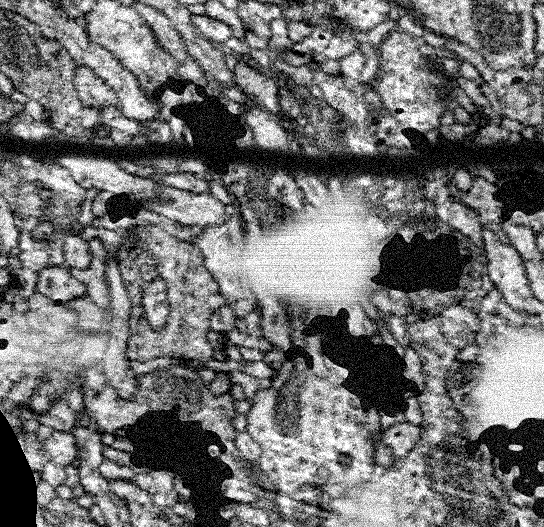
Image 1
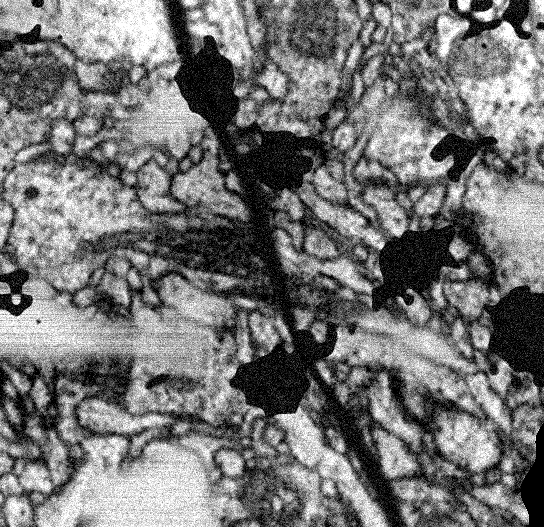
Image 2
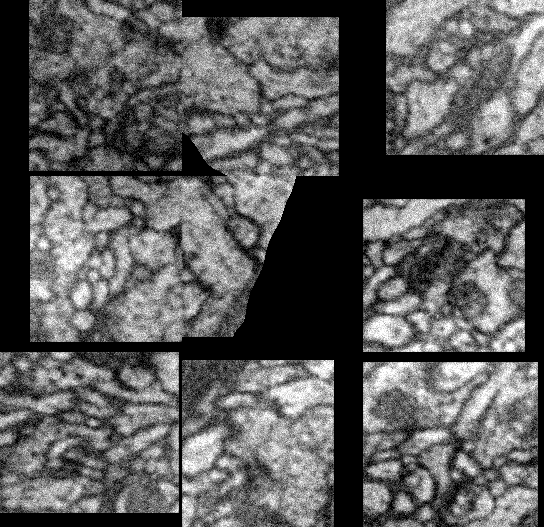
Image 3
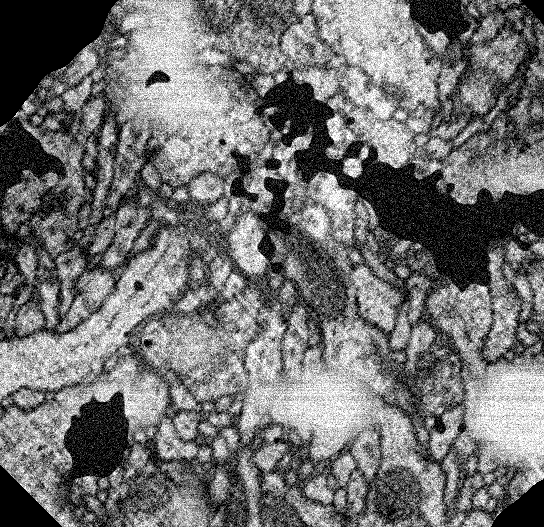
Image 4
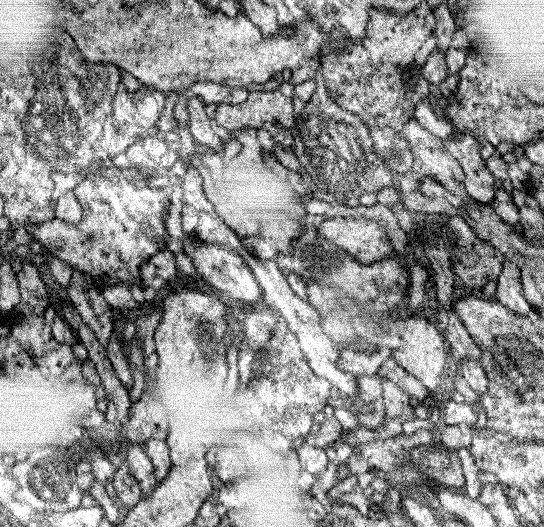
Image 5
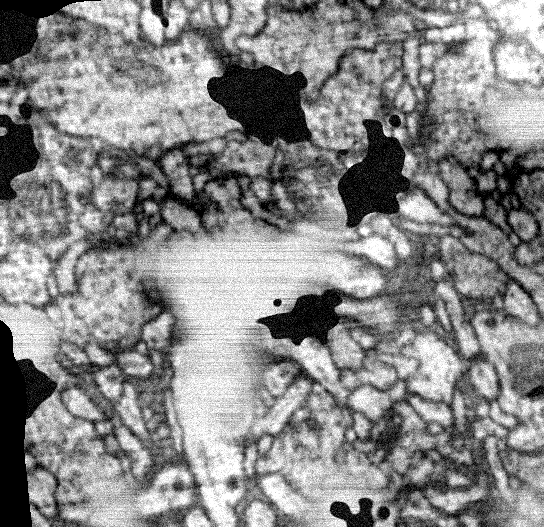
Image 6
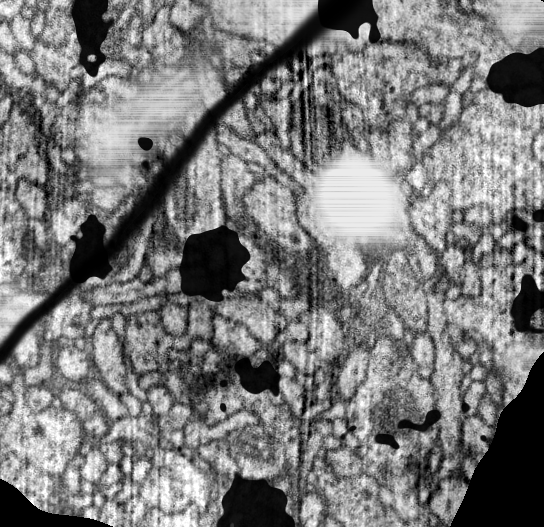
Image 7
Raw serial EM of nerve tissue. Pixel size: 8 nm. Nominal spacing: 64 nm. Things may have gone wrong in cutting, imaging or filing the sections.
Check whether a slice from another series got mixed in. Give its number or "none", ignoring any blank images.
none

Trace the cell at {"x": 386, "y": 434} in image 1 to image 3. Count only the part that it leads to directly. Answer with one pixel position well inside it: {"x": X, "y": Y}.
{"x": 85, "y": 320}

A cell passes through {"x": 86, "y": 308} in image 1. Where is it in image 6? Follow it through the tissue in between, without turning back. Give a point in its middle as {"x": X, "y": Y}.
{"x": 260, "y": 517}

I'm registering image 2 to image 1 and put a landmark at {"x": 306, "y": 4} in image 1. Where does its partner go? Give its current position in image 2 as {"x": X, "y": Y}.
{"x": 488, "y": 246}

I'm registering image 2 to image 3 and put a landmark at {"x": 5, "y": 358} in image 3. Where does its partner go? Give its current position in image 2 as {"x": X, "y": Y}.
{"x": 60, "y": 283}

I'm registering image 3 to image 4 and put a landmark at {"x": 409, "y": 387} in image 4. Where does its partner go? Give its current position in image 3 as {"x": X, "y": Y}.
{"x": 500, "y": 52}

